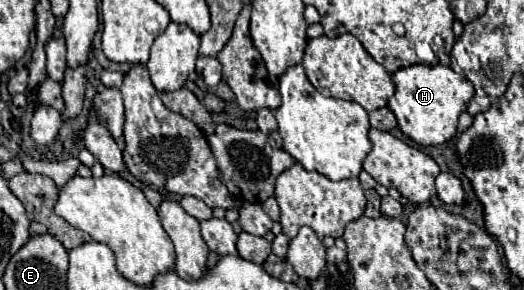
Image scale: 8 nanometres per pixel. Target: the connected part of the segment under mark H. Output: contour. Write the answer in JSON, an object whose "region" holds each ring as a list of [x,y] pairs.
{"region":[[[418,63],[398,69],[392,75],[392,81],[396,85],[396,103],[388,105],[398,119],[400,131],[408,139],[412,139],[418,145],[442,145],[456,135],[458,117],[462,111],[466,111],[470,99],[474,97],[474,85],[466,77],[454,73],[446,65]]]}

